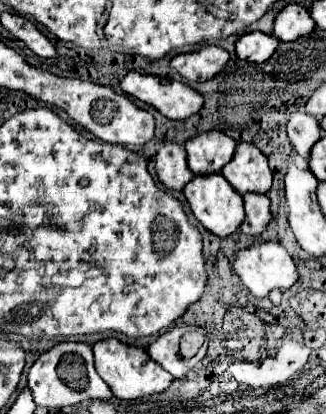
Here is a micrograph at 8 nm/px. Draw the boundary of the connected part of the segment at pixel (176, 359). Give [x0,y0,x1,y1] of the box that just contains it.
[148,325,206,379]

